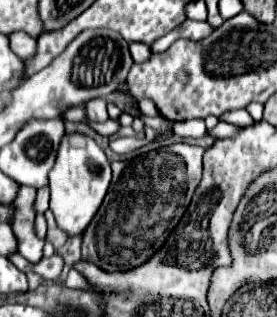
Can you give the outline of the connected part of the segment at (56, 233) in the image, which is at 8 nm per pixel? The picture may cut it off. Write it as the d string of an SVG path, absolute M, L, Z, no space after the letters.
M47 210L44 215L48 226L48 231L46 232L46 240L48 240L48 242L52 242L56 250L60 250L60 248L66 244L68 236L64 236L64 234L62 234L62 230L56 226L51 210Z

